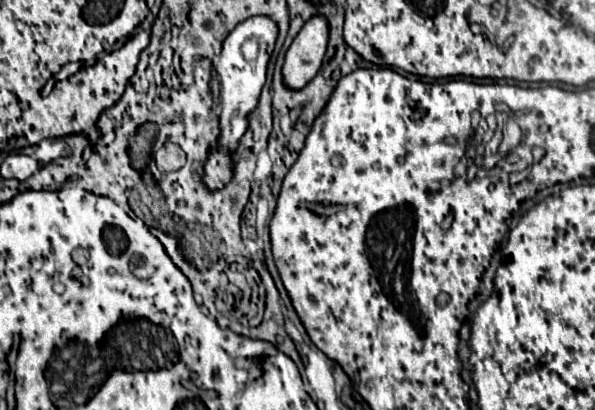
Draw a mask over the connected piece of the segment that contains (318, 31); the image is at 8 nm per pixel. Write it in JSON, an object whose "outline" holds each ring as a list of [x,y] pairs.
{"outline":[[[312,16],[298,36],[294,38],[292,46],[286,52],[284,60],[284,82],[290,88],[300,90],[306,82],[310,82],[316,72],[320,70],[322,58],[326,54],[328,44],[328,20],[324,16]]]}

